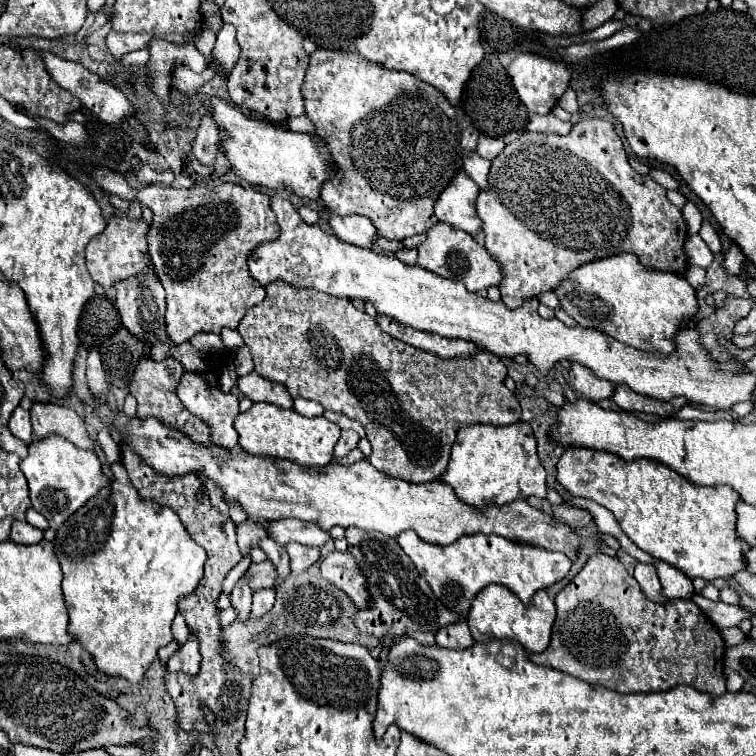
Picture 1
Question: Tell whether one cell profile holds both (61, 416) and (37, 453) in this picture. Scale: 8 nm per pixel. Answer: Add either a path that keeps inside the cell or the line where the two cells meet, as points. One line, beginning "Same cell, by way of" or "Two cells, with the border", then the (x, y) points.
Two cells, with the border (40, 440), (47, 439), (51, 435), (58, 435), (70, 440), (78, 448), (94, 451)

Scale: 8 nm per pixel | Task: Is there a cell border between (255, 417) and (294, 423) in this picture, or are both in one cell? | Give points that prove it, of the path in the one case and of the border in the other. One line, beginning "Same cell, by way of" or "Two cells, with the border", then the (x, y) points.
Same cell, by way of (294, 424)

